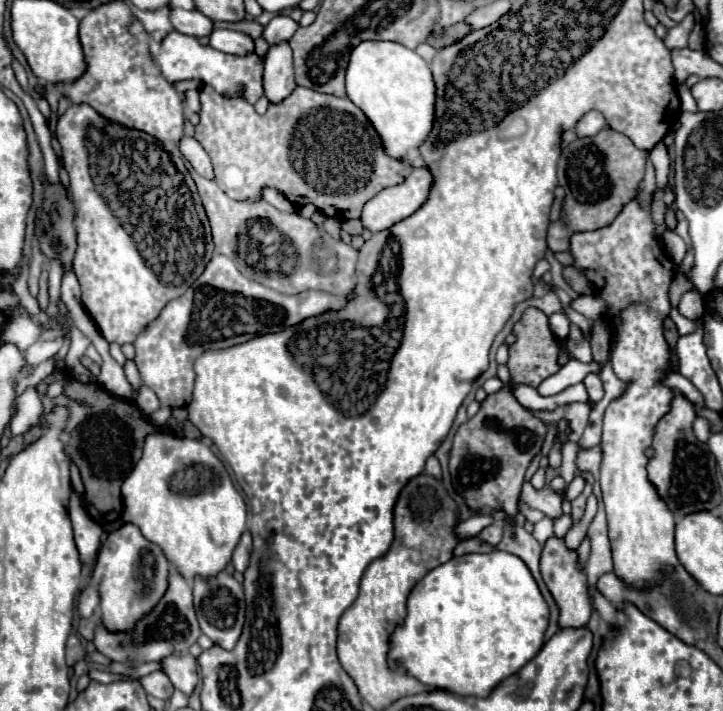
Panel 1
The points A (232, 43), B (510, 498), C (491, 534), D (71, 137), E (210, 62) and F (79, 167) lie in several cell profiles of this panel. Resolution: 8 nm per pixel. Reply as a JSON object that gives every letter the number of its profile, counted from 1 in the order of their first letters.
{"A":1,"B":2,"C":3,"D":4,"E":5,"F":4}

